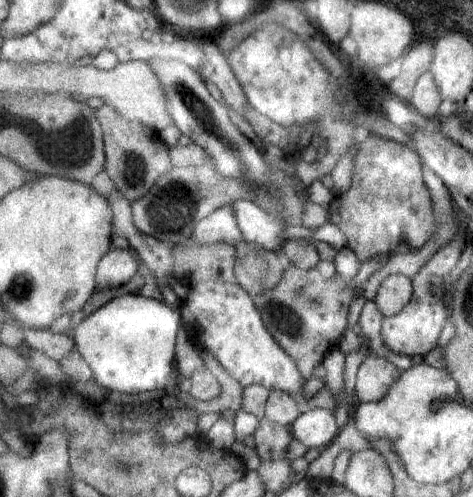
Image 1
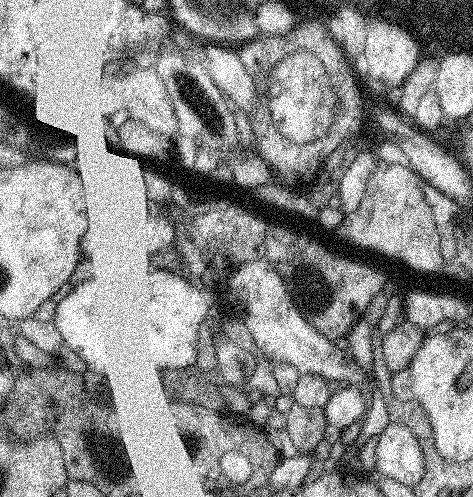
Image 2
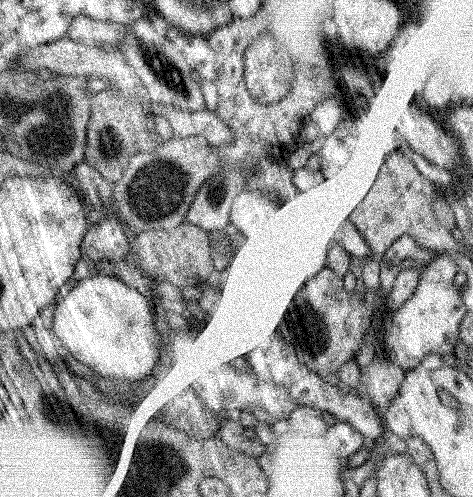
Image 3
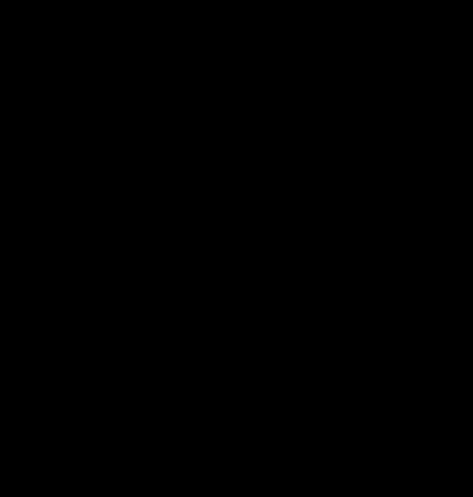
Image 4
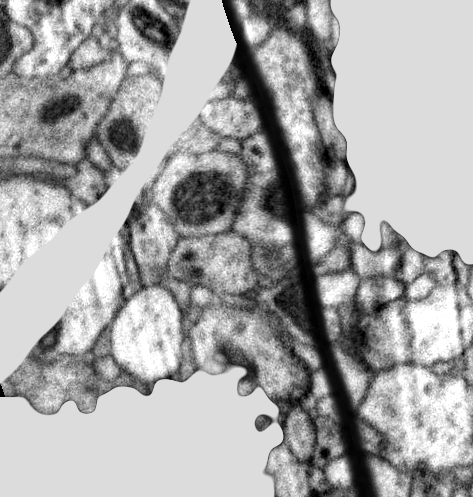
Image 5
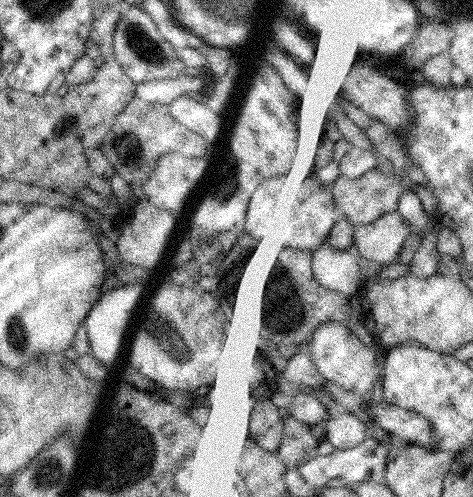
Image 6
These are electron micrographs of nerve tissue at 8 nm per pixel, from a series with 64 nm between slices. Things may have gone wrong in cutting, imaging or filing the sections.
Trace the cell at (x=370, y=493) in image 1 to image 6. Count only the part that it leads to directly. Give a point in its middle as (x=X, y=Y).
(x=418, y=474)

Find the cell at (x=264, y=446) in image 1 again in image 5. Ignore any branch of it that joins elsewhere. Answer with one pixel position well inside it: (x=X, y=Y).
(x=330, y=436)

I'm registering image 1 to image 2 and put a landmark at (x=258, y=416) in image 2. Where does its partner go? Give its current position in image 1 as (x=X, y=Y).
(x=224, y=433)

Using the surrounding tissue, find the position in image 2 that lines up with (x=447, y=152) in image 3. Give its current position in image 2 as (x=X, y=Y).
(x=443, y=166)

